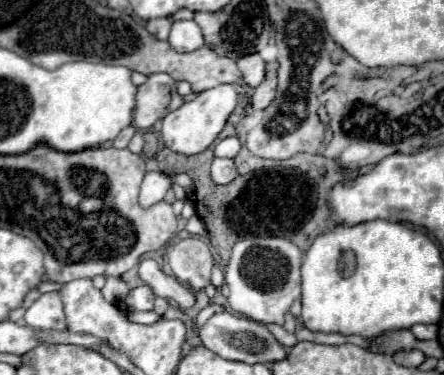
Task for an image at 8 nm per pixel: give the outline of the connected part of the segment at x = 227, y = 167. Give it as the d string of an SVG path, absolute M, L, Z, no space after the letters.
M214 149L214 159L213 163L211 163L211 179L213 179L217 185L225 185L225 183L231 183L235 177L237 177L237 169L235 169L235 157L215 157Z

